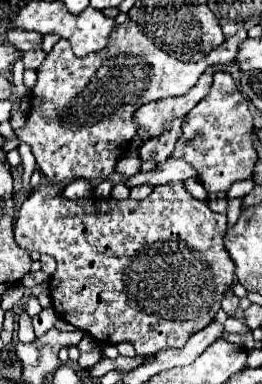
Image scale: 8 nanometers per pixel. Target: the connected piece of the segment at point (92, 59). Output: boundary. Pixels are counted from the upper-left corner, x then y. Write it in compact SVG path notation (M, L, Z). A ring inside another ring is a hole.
M126 20L120 24L106 48L84 58L74 56L68 40L58 40L46 60L38 68L38 82L32 90L32 108L26 126L16 130L18 138L26 142L48 182L70 182L78 178L106 180L118 162L128 152L128 142L136 134L132 114L146 102L168 96L182 96L208 66L228 66L236 62L240 44L246 40L246 30L236 32L212 50L200 62L182 62L144 40L140 28Z

